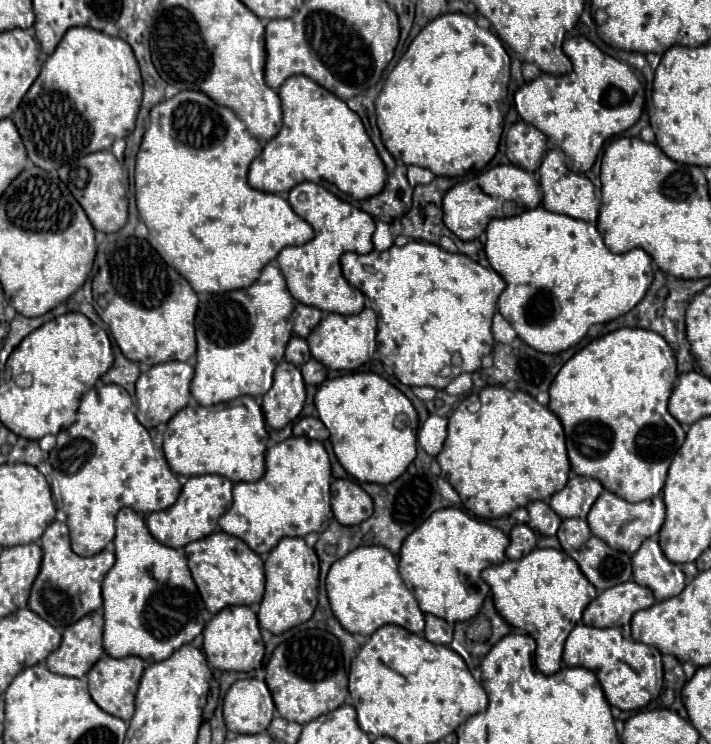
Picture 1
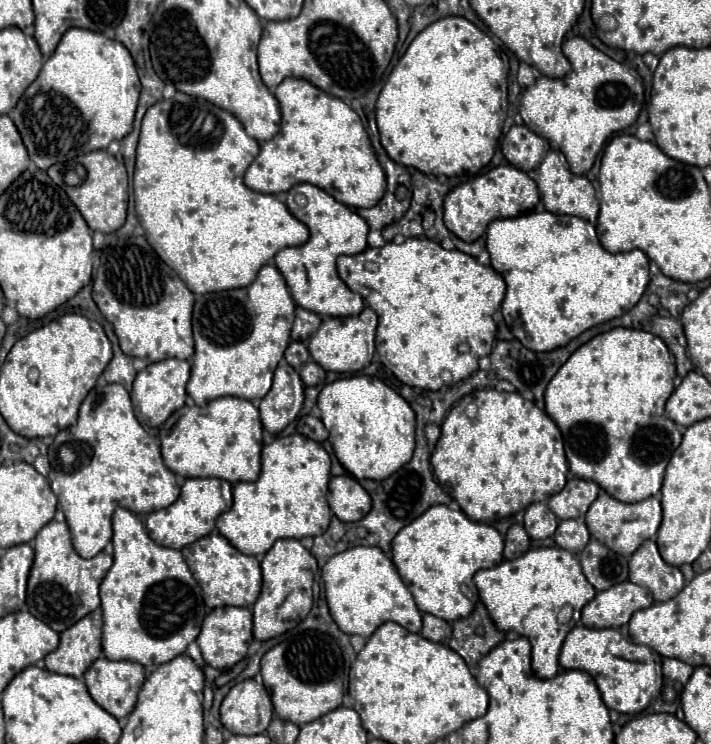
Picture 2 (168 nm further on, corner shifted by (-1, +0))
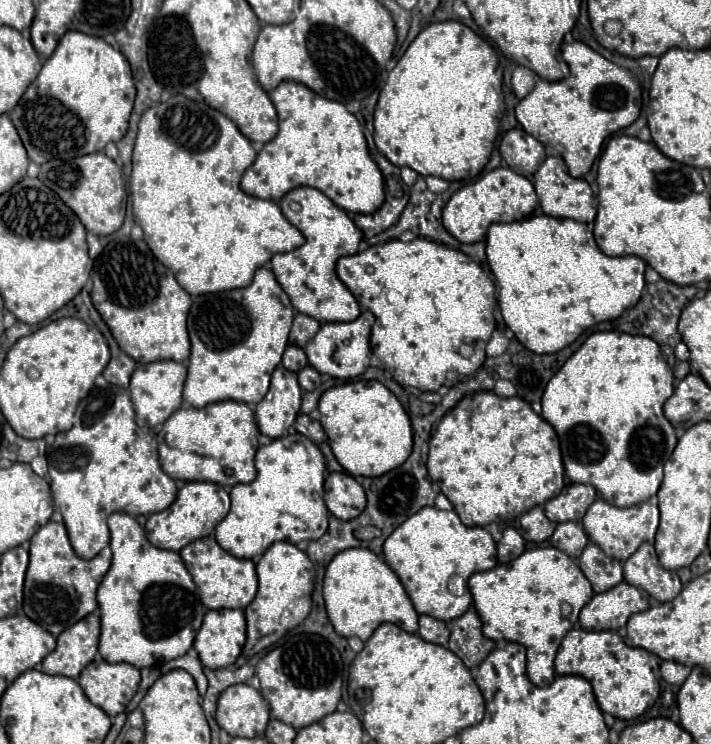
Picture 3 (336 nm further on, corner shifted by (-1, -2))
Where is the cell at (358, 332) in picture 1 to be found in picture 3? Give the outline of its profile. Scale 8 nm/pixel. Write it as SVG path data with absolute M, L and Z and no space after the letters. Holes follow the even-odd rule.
M364 310L352 322L326 322L320 326L318 334L304 348L308 364L320 374L330 374L332 378L356 378L364 374L370 362L370 328L374 324L374 314Z

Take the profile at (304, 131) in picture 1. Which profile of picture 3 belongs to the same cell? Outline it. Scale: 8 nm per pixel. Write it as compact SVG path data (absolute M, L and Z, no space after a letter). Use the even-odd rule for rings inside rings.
M282 82L270 100L278 112L278 134L264 144L254 164L244 172L240 188L256 198L280 200L296 186L310 186L332 198L336 206L354 214L372 214L385 201L380 168L368 154L360 122L344 104L318 96L298 82Z

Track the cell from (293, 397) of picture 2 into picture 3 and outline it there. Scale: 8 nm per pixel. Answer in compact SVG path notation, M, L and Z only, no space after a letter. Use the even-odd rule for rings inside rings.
M280 364L272 372L272 382L268 394L258 404L254 416L260 432L268 438L282 438L294 424L302 404L302 390L298 386L296 374L284 370Z

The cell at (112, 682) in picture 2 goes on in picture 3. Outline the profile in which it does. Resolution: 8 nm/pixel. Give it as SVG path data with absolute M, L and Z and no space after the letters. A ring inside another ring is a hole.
M94 660L78 676L78 684L92 704L108 716L126 710L130 698L138 692L140 672L132 664L108 664Z

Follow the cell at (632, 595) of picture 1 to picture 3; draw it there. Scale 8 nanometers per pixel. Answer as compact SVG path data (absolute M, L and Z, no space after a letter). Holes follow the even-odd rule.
M620 582L618 586L596 594L580 612L584 630L618 630L636 612L648 608L648 594L636 586Z

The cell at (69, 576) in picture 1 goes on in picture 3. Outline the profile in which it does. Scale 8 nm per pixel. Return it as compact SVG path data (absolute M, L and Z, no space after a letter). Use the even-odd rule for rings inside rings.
M48 522L30 540L30 564L24 580L24 614L52 636L58 636L98 608L96 588L108 568L110 560L100 554L92 560L78 558L70 546L64 524Z

